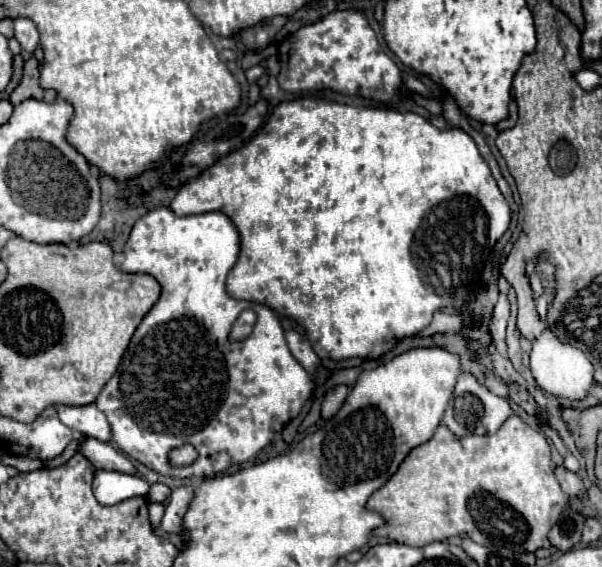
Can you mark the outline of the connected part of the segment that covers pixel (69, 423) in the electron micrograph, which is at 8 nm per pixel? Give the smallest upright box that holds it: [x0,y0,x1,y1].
[56,403,110,441]

